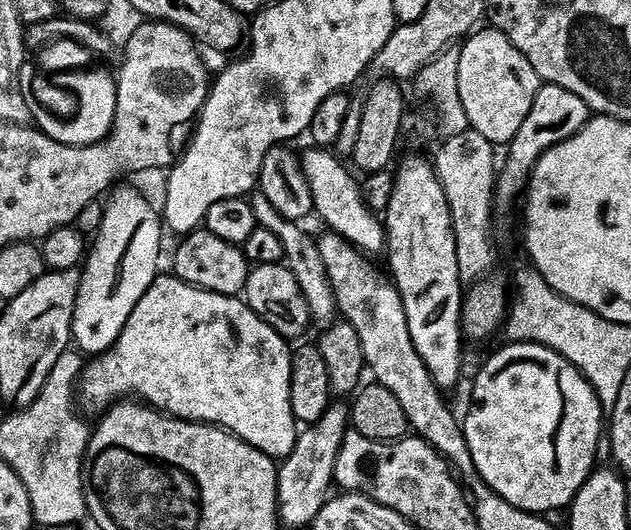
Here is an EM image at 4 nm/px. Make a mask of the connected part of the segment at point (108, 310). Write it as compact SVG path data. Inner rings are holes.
M120 182L115 185L107 193L106 201L108 200L108 205L104 208L104 217L100 220L100 229L96 232L96 241L91 241L90 247L86 252L86 259L82 264L82 271L80 274L80 285L78 286L78 298L76 299L76 305L74 306L74 314L72 315L72 340L84 352L92 352L88 354L99 354L102 352L107 352L109 348L115 344L116 340L122 334L122 330L126 326L126 318L130 318L130 314L134 310L134 306L140 304L140 299L142 294L146 294L146 290L152 285L153 280L156 279L158 275L158 269L156 267L160 264L160 228L162 232L162 216L159 211L156 212L152 209L152 204L139 192L136 188L131 188L130 185L124 184L125 182Z

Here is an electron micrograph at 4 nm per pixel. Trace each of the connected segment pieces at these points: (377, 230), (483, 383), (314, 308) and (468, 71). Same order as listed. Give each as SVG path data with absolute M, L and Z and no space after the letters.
M308 146L305 152L299 153L300 165L306 174L306 182L312 191L312 203L315 215L324 219L323 227L346 238L355 248L365 254L383 253L386 248L386 237L381 217L366 206L360 195L358 180L348 173L349 165L324 146Z
M508 342L505 345L481 366L476 376L472 405L462 416L464 437L478 474L502 499L516 508L525 508L527 512L552 514L548 512L555 508L567 509L574 494L594 470L600 436L602 440L602 401L583 372L554 350L527 342Z
M256 190L251 193L250 199L257 225L266 230L274 230L274 234L278 234L278 238L282 242L283 263L287 264L288 269L294 274L294 278L306 298L311 323L313 325L320 324L319 326L333 323L338 312L336 299L334 298L334 290L330 286L330 278L326 278L326 266L322 266L322 254L318 254L316 240L313 237L308 237L300 229L301 225L297 221L282 218L282 214L278 214L278 210L274 210L274 205L266 199L266 194Z
M484 27L473 31L459 45L458 98L462 98L462 110L468 119L469 129L482 134L482 138L486 138L493 145L504 146L514 138L514 134L518 134L518 126L522 126L522 118L526 118L526 114L530 114L530 102L534 102L534 94L540 88L542 81L534 70L534 66L530 66L530 62L526 62L522 50L518 50L518 46L514 46L514 42L510 42L508 35L498 31L497 28Z

